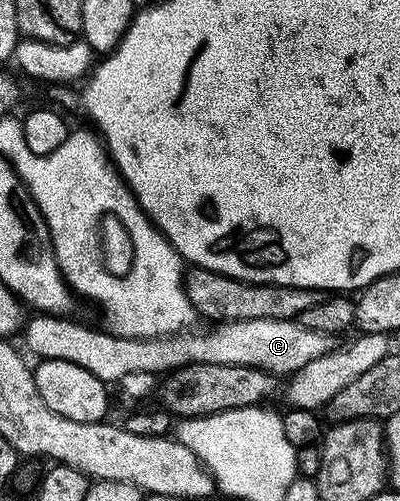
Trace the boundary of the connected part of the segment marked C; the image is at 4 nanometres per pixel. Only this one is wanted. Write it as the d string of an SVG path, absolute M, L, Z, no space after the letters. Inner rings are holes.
M48 315L30 316L23 326L26 347L34 353L34 358L47 361L63 359L67 363L75 363L75 367L83 367L83 371L106 383L119 383L125 375L136 373L165 375L178 370L186 363L246 365L274 375L292 375L307 363L327 355L335 348L334 338L330 334L307 331L307 327L303 327L295 319L226 321L214 324L209 327L213 329L207 330L206 333L186 332L156 339L123 337L104 328L91 329L73 320Z

